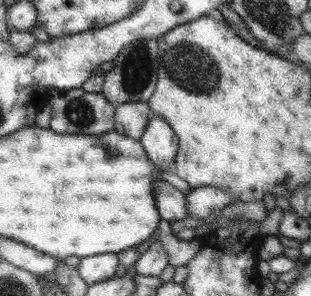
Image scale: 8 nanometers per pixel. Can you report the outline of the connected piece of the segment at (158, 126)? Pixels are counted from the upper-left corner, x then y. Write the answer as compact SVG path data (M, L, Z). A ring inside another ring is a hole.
M152 115L139 141L149 160L158 170L172 170L179 148L179 139L164 118Z

